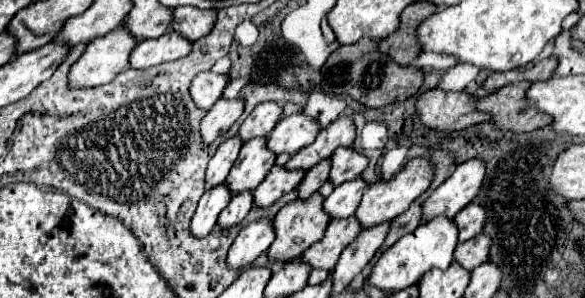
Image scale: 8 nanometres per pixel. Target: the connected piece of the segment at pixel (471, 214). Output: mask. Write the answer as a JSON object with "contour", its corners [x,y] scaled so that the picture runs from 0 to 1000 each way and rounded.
{"contour":[[[805,678],[798,685],[795,705],[788,705],[774,745],[781,752],[785,765],[785,812],[795,812],[795,805],[805,805],[812,792],[822,785],[826,772],[826,752],[829,752],[829,705],[815,685],[815,678]]]}

